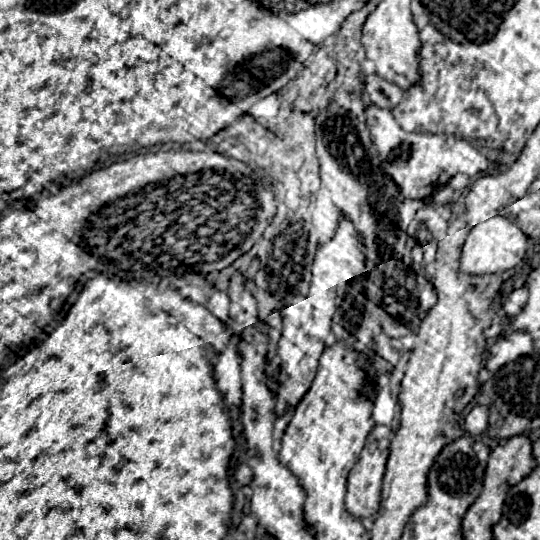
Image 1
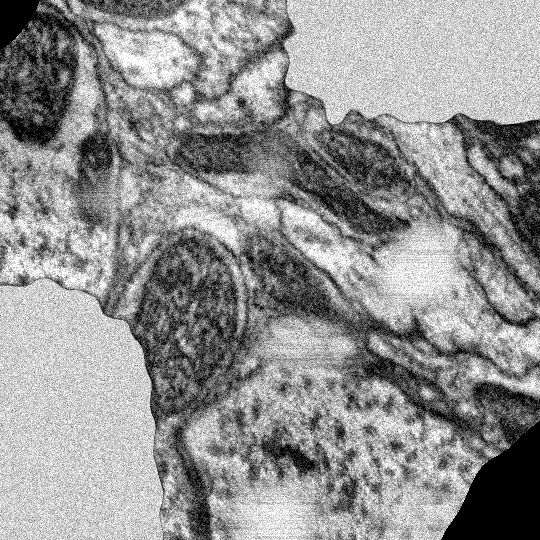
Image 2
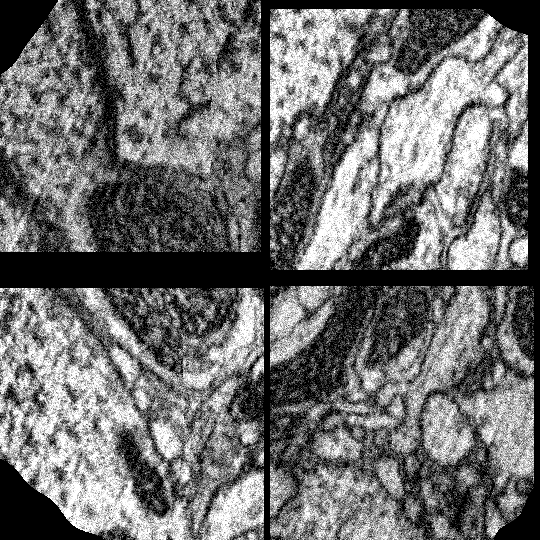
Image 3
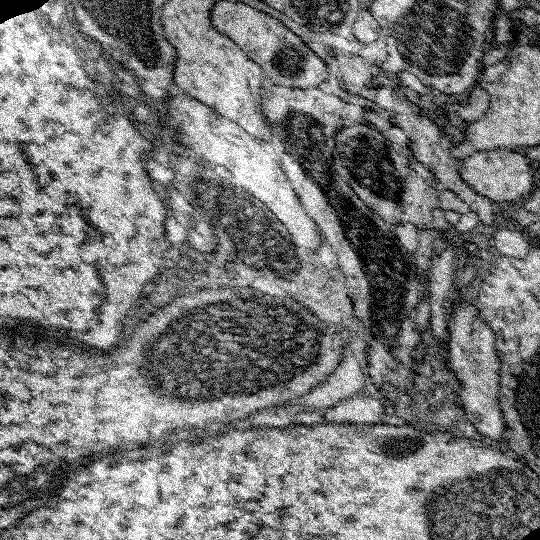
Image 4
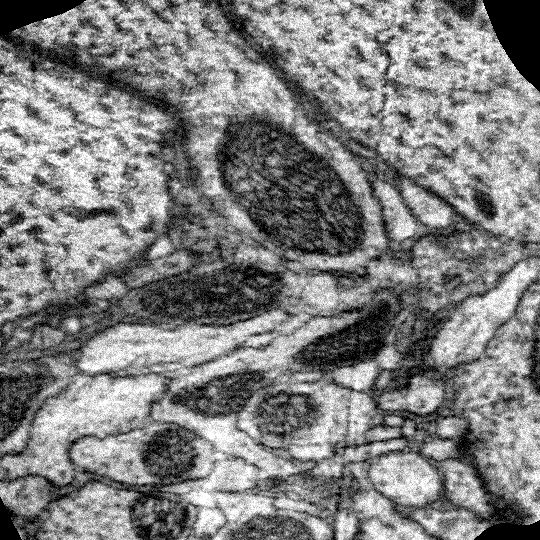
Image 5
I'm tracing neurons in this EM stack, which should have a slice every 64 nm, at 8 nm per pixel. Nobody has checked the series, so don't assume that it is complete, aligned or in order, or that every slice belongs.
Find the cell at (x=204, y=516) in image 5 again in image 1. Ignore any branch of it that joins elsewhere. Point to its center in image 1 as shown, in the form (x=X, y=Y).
(x=475, y=422)

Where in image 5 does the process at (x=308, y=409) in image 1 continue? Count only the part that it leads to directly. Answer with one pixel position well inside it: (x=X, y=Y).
(x=101, y=405)

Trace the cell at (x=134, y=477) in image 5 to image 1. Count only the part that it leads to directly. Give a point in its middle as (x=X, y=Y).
(x=362, y=500)

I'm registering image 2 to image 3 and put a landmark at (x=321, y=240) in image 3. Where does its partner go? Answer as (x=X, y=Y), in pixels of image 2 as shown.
(x=333, y=263)

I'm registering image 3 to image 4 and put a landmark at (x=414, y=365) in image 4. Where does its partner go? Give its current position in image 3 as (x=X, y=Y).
(x=239, y=437)

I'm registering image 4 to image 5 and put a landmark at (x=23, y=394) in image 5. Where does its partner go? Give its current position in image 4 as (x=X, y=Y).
(x=136, y=30)

